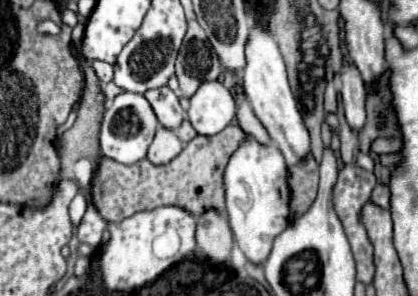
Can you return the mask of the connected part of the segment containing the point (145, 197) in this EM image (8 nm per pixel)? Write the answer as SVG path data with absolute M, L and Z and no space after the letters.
M229 124L215 136L195 136L183 152L165 166L153 166L149 160L139 160L131 166L101 158L97 174L93 178L93 204L107 222L121 222L135 212L145 212L161 206L179 206L193 216L201 216L207 210L225 212L223 172L231 154L245 142L247 134L239 124Z

